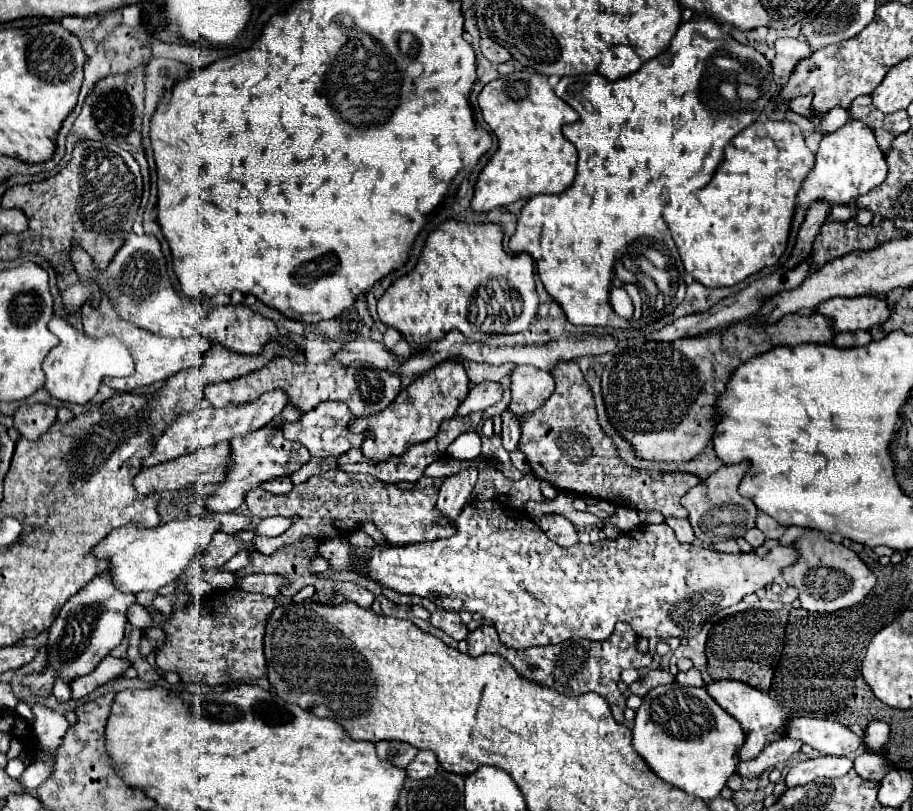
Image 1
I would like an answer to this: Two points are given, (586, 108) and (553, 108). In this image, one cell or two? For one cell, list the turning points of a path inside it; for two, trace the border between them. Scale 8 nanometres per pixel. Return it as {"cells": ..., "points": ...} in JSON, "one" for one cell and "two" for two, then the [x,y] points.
{"cells":"two","points":[[576,148],[572,142],[569,142],[563,136],[562,127],[576,122],[579,119],[579,115],[567,102],[561,100],[555,94],[554,88]]}

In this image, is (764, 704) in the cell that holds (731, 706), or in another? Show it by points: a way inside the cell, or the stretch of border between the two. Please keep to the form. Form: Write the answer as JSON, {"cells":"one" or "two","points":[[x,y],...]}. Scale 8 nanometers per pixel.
{"cells":"one","points":[[732,709]]}

